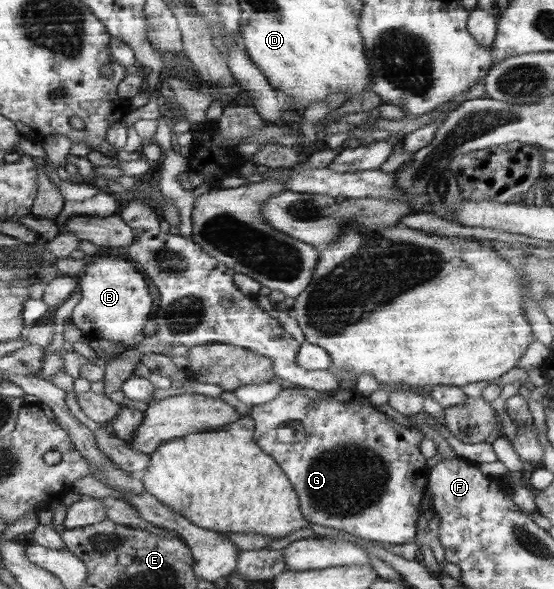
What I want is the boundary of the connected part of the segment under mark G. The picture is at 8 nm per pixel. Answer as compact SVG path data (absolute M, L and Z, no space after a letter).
M304 387L285 388L276 399L252 407L248 415L256 424L254 437L289 476L310 523L348 532L365 540L406 544L414 542L420 522L420 506L429 489L428 458L420 452L424 432L404 422L386 407L372 404L355 389L335 389L318 399L304 396Z

